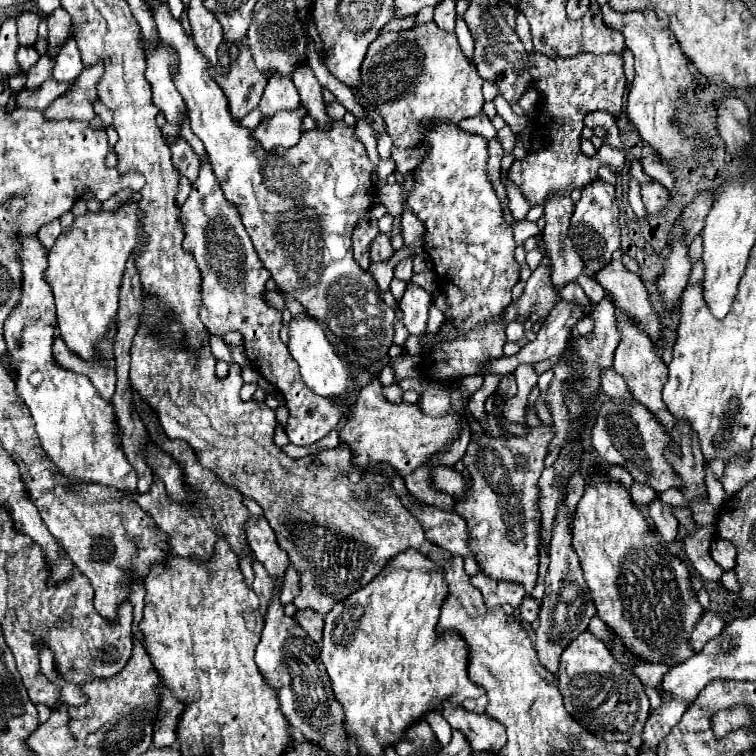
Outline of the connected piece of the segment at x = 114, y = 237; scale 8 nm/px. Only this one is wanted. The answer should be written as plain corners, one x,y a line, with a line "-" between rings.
128,200
118,210
86,212
74,218
68,232
62,232
48,248
46,282
56,298
56,320
66,346
82,358
94,360
94,342
100,340
118,314
118,290
124,276
124,264
140,242
140,208

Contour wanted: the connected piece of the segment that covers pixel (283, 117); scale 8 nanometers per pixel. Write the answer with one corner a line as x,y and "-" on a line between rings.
302,104
296,110
274,114
272,118
262,120
260,126
252,130
252,136
266,150
272,150
276,146
292,148
292,146
296,146
296,142
300,142
300,134
304,132
302,130
302,120
304,120
306,114
308,112
304,110

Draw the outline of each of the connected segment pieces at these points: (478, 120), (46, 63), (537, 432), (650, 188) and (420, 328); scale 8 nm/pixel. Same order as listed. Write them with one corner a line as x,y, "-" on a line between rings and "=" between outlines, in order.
480,112
480,114
472,116
472,118
462,120
458,126
460,126
462,130
470,132
470,134
478,134
478,136
484,136
484,138
488,138
488,140
496,138
496,128
490,126
490,118
488,118
484,112
=
48,54
42,56
42,58
38,60
38,64
28,72
26,88
30,88
30,90
38,88
38,86
48,78
48,76
52,76
52,68
54,68
54,60
48,58
=
540,424
538,428
528,428
524,436
512,436
504,434
500,438
488,438
480,436
478,440
472,440
468,444
468,450
462,458
466,470
472,478
472,492
466,498
456,500
454,512
460,514
468,522
470,532
470,544
472,550
476,550
476,562
478,568
491,578
496,580
508,580
518,582
526,588
526,594
530,594
536,586
538,578
538,544
540,544
540,510
538,510
538,478
544,470
544,458
548,456
548,446
554,438
554,428
=
650,180
650,182
640,184
640,188
642,188
642,202
650,214
656,214
658,210
668,206
670,196
668,196
668,190
660,182
=
408,282
404,298
400,302
400,310
402,310
404,326
408,328
410,334
418,334
418,336
424,334
430,304
432,304
432,294
426,292
424,288

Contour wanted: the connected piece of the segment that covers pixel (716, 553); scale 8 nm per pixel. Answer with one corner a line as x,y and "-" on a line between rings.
714,538
712,546
710,546
710,554
724,570
732,570
736,564
736,546
728,540

